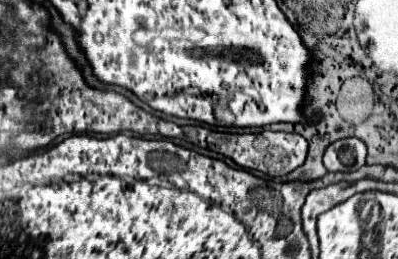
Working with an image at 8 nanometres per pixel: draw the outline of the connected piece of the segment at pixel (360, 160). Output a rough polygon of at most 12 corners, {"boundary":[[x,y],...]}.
{"boundary":[[357,137],[331,143],[327,171],[355,171],[365,163],[365,143]]}

